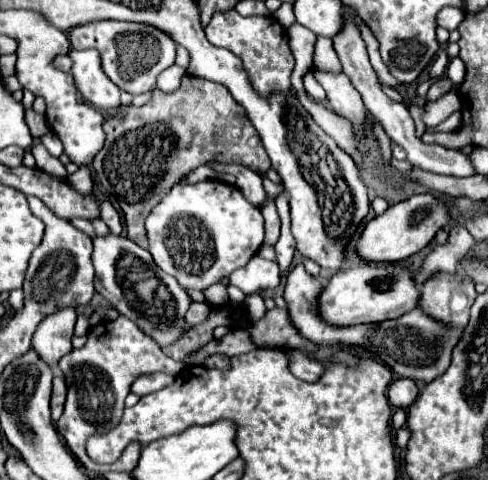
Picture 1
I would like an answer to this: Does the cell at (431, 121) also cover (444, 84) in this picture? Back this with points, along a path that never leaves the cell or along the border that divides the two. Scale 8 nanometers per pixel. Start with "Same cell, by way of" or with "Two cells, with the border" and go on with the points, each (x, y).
Two cells, with the border (426, 99), (430, 101), (437, 101), (440, 97), (442, 97), (442, 95), (445, 95), (446, 93), (450, 92)

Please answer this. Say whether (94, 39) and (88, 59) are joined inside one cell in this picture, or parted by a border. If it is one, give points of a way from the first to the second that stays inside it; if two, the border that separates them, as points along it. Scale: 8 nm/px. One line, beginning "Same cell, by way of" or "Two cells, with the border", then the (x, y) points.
Two cells, with the border (71, 48), (77, 50), (95, 49), (100, 54), (101, 68), (105, 76), (108, 76), (108, 79), (121, 89), (121, 92)

